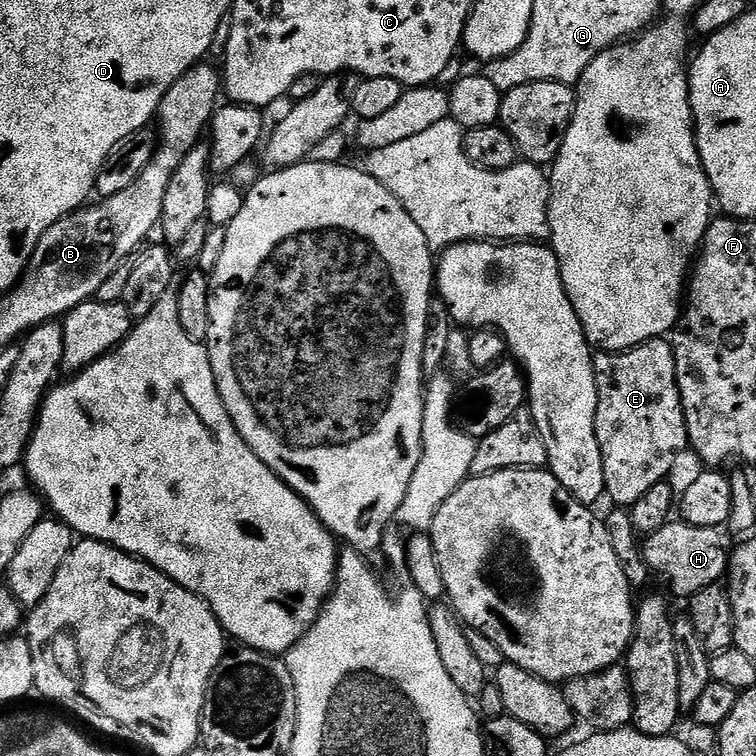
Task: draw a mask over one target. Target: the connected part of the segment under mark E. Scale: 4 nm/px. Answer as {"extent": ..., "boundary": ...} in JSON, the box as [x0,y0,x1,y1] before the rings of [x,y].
{"extent":[592,338,689,506],"boundary":[[[657,338],[624,352],[597,351],[592,365],[598,390],[596,437],[602,450],[604,491],[613,505],[631,506],[669,479],[680,451],[689,447],[672,345]]]}

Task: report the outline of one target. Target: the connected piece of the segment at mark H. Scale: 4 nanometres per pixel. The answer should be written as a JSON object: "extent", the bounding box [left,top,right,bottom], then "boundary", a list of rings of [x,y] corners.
{"extent":[643,522,729,598],"boundary":[[[670,522],[643,541],[644,561],[683,598],[691,598],[698,590],[717,583],[727,573],[729,545],[724,545],[725,533],[719,528],[699,528],[683,522]]]}

